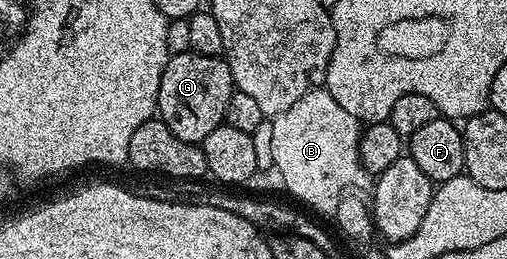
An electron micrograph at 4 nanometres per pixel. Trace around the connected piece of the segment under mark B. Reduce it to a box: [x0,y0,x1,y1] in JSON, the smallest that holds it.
[272,87,363,213]

